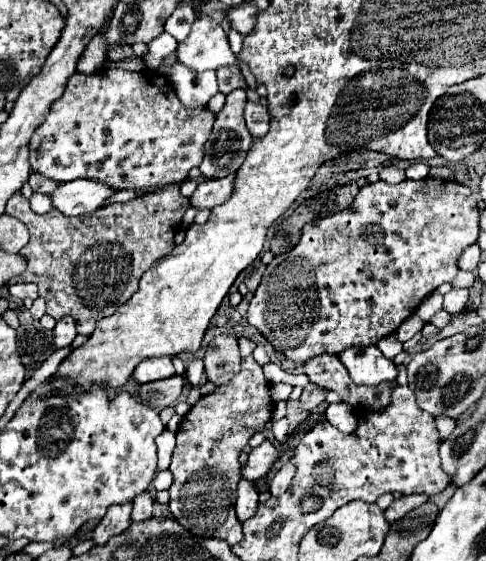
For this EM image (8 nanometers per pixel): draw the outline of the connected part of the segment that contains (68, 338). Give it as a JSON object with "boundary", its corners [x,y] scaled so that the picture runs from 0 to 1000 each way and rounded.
{"boundary":[[[130,565],[117,572],[113,586],[109,586],[109,615],[113,622],[130,622],[130,619],[142,619],[154,604],[158,590],[154,590],[154,572],[150,565]]]}

